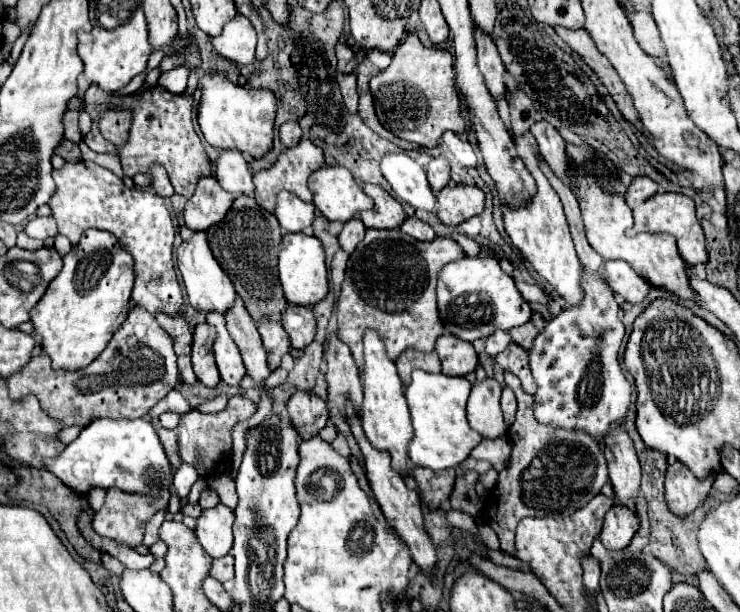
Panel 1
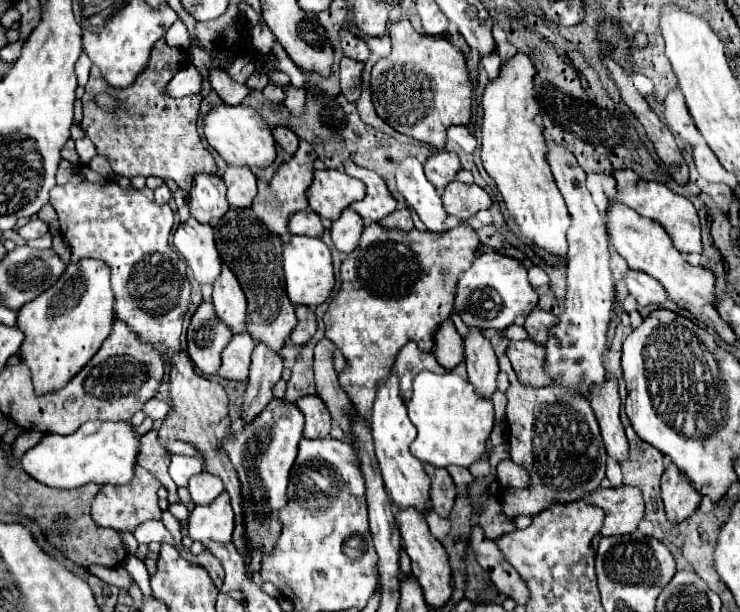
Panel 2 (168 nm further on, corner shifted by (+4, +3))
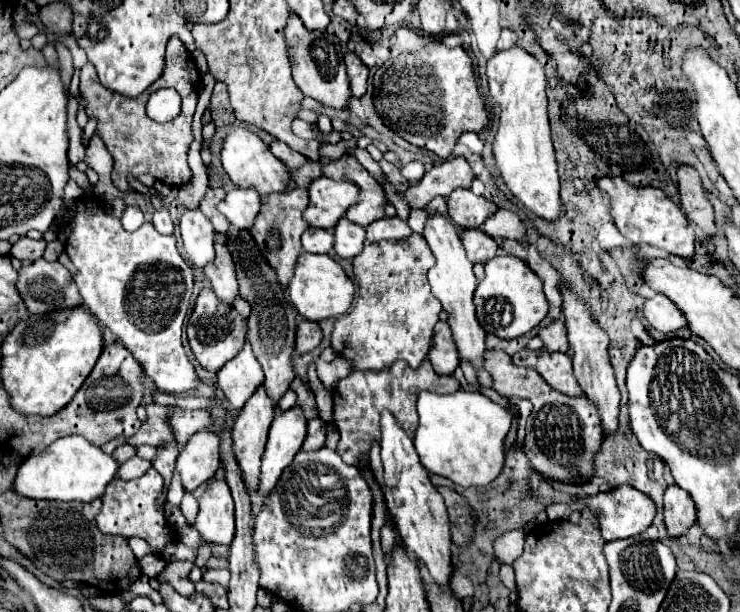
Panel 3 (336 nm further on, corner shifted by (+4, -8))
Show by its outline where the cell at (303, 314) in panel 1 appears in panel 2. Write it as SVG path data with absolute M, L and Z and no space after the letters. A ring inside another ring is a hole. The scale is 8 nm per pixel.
M305 305L297 307L297 319L299 323L291 333L291 341L297 345L305 345L317 331L317 319L315 319L315 313Z

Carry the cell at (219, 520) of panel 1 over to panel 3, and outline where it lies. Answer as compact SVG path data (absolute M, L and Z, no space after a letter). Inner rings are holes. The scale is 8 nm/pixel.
M209 480L207 492L199 498L199 514L193 526L207 544L231 544L235 534L234 501L225 480Z

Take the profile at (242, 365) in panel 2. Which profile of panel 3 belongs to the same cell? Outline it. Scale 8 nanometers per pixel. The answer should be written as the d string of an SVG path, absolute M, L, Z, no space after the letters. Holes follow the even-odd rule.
M245 344L243 350L217 372L217 384L235 410L243 408L243 404L261 386L261 382L263 370L249 344Z

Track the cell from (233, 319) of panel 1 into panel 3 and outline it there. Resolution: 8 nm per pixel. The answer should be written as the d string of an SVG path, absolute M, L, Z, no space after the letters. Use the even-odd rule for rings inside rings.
M217 234L215 252L217 252L215 262L205 268L205 276L211 280L217 298L223 300L227 306L233 306L237 298L237 278L235 278L235 264L225 246L225 236Z

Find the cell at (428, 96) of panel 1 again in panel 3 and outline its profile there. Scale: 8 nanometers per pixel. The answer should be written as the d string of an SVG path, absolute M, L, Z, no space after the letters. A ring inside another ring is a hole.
M403 26L395 32L391 58L373 74L373 102L383 124L409 144L449 158L459 134L481 132L487 124L469 54L461 46L445 46Z

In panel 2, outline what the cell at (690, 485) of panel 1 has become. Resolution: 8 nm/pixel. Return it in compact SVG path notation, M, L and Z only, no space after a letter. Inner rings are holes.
M669 465L661 477L661 497L671 523L681 523L699 507L701 495L681 477L675 465Z

